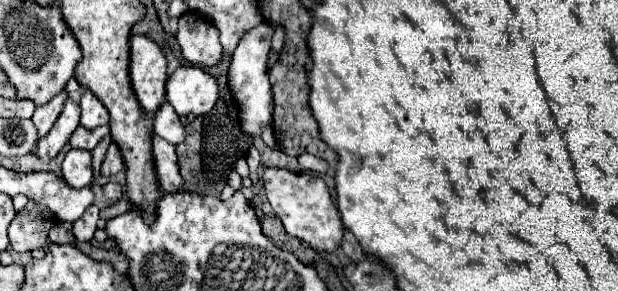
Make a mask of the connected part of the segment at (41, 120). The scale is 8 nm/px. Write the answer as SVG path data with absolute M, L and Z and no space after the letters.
M62 90L62 92L58 92L48 104L42 104L42 106L36 108L36 112L34 112L34 116L32 116L32 122L34 122L34 126L38 128L38 136L40 136L40 138L48 134L48 130L52 128L52 124L54 124L56 118L60 116L66 98L68 98L68 92Z

